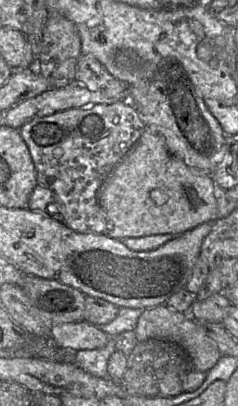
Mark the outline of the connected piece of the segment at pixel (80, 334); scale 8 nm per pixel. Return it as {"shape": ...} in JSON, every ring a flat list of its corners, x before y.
{"shape":[[85,321,51,325,49,337,55,346,69,352,102,348,111,340,97,326]]}

